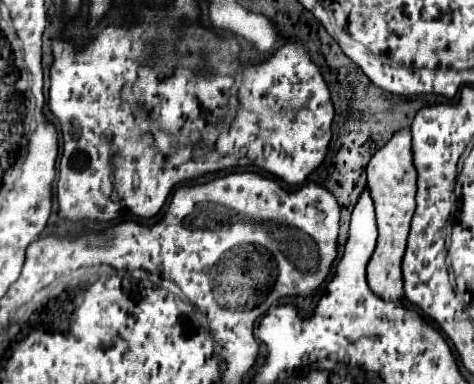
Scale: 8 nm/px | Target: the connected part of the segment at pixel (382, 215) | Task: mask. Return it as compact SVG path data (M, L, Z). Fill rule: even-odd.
M410 129L396 133L380 151L374 153L368 163L368 189L374 201L376 221L378 221L378 245L368 263L368 285L370 289L384 297L386 301L400 301L404 295L402 285L402 257L406 249L410 219L414 215L414 195L416 195L416 169L412 165L410 153Z

